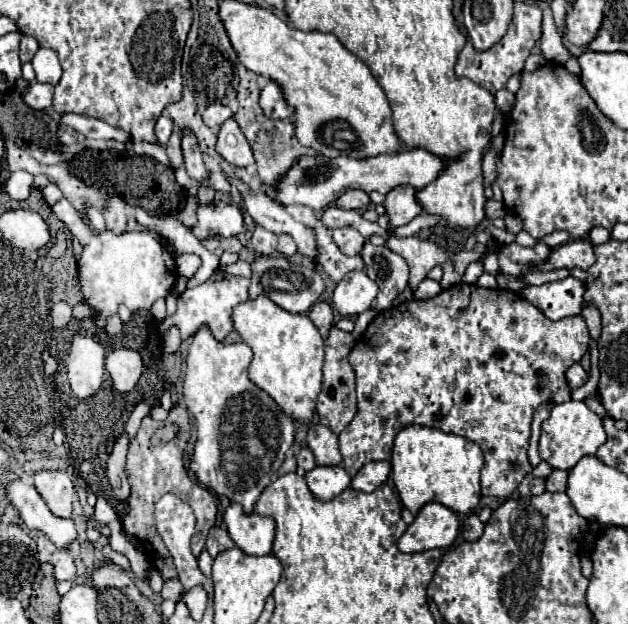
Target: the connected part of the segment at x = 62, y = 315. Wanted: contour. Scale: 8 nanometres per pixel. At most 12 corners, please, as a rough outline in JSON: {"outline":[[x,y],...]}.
{"outline":[[64,302],[50,310],[54,328],[64,328],[72,318],[72,308]]}

